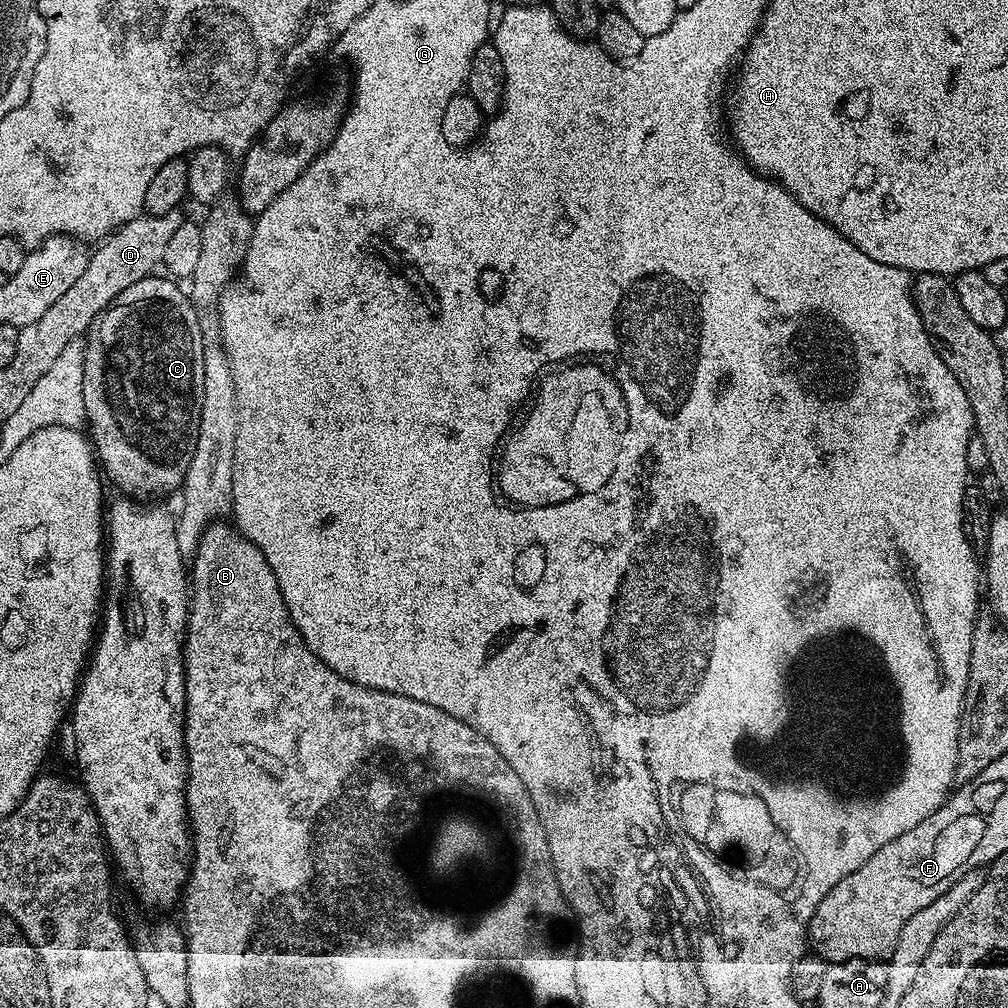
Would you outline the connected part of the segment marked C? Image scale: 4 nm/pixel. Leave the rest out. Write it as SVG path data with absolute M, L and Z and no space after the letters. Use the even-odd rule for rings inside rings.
M153 274L134 282L134 286L126 286L122 294L109 308L103 308L92 319L92 325L83 337L84 345L84 373L82 374L82 402L84 403L84 418L87 431L90 433L91 443L94 445L95 455L98 457L99 467L103 475L108 476L130 495L144 496L147 492L172 492L181 487L184 475L190 466L190 458L194 458L194 446L198 442L198 426L200 425L200 407L202 406L202 338L204 332L200 329L201 313L192 303L189 293L180 288L175 279L164 274Z

